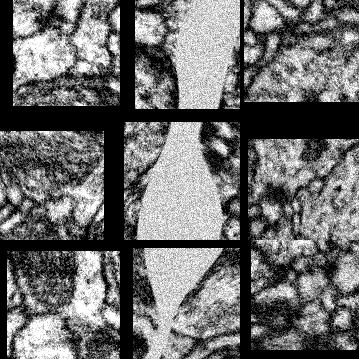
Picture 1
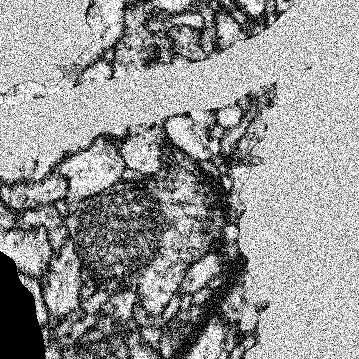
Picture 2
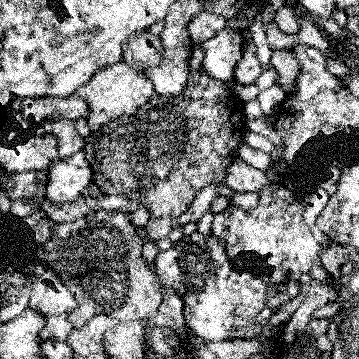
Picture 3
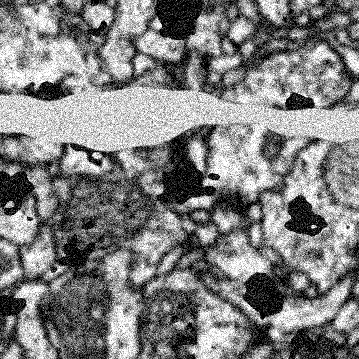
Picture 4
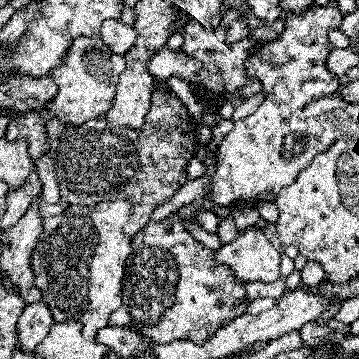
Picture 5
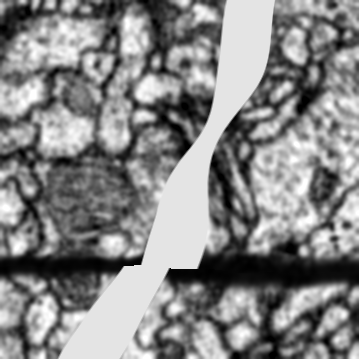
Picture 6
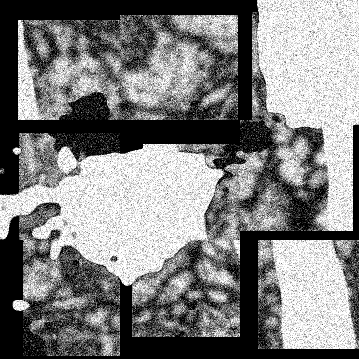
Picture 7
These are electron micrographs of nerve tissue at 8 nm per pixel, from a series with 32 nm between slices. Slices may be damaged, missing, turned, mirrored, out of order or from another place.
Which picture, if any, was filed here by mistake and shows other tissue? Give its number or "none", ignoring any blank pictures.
none

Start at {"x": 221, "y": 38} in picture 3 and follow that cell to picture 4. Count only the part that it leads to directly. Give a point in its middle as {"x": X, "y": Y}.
{"x": 169, "y": 47}

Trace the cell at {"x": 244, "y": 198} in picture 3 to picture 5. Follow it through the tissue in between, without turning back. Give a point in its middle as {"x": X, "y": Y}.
{"x": 227, "y": 230}

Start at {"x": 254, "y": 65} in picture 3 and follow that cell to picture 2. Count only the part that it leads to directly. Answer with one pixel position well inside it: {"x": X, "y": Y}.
{"x": 201, "y": 117}

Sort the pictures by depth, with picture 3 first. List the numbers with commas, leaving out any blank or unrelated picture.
3, 7, 2, 1, 4, 6, 5

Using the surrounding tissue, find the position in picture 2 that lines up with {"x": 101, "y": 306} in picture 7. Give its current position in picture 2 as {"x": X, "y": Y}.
{"x": 119, "y": 297}

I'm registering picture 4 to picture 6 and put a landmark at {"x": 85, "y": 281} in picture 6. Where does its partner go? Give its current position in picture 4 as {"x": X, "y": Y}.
{"x": 94, "y": 348}

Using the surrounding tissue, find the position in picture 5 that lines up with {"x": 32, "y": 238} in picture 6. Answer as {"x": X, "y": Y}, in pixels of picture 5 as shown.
{"x": 33, "y": 198}

